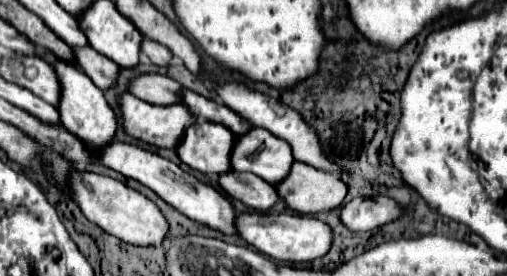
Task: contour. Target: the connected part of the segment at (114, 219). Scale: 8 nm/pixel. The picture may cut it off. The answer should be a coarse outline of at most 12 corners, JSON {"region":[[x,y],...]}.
{"region":[[74,172],[84,216],[118,240],[158,246],[168,220],[124,182]]}

